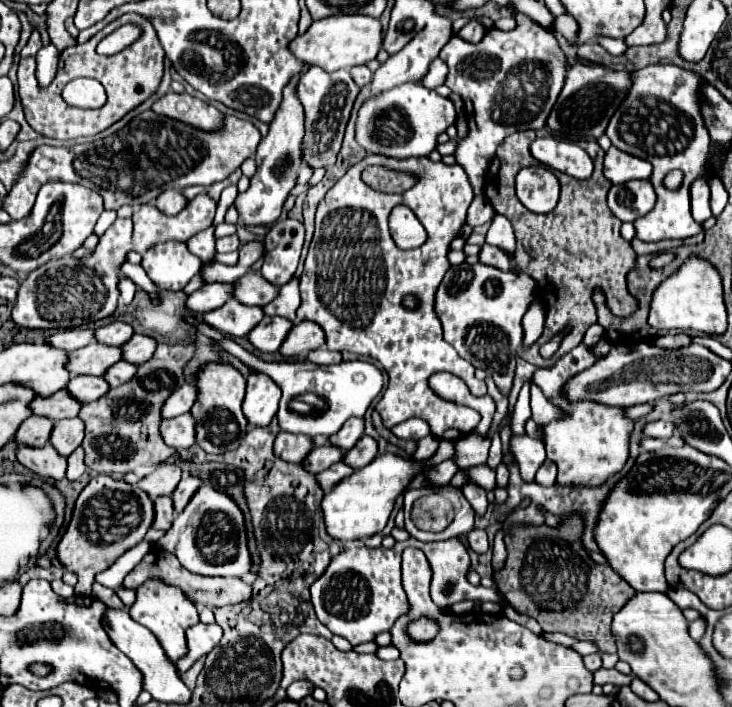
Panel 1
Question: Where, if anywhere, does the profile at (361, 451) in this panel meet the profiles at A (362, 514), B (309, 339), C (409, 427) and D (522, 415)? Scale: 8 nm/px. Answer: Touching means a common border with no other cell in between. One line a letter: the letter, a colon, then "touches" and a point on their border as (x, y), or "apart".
A: touches (367, 463)
B: apart
C: apart
D: apart

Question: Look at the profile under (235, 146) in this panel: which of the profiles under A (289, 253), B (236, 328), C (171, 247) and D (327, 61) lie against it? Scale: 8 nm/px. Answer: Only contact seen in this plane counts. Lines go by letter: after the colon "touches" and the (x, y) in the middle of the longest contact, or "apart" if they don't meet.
A: apart
B: apart
C: apart
D: apart

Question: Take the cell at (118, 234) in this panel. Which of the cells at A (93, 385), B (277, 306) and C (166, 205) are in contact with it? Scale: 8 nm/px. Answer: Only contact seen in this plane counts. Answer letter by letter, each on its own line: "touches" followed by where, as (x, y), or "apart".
A: apart
B: apart
C: apart

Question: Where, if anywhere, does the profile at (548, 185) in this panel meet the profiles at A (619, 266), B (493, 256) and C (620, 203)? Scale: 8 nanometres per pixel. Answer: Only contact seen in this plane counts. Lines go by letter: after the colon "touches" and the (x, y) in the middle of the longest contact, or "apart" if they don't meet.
A: touches (521, 202)
B: apart
C: apart

